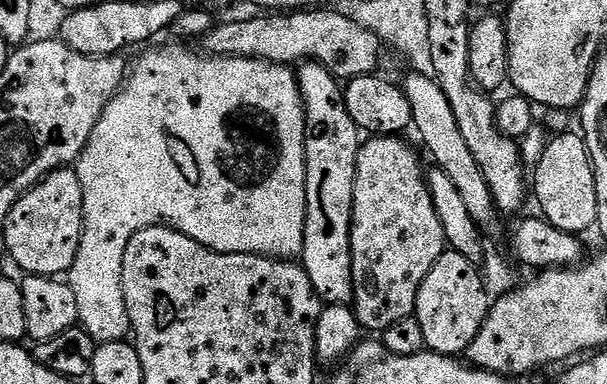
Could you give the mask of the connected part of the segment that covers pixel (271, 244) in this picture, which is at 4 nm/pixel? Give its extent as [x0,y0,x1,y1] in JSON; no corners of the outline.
[67,48,307,344]

